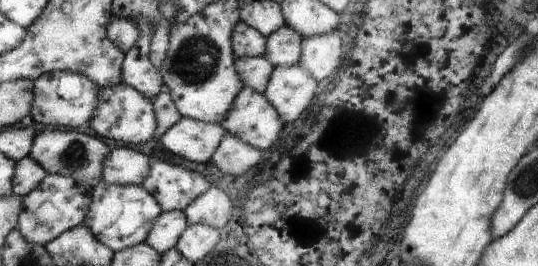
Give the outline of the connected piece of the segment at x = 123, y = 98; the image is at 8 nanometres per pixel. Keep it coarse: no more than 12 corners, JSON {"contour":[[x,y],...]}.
{"contour":[[102,88],[91,128],[128,144],[157,138],[154,99]]}

